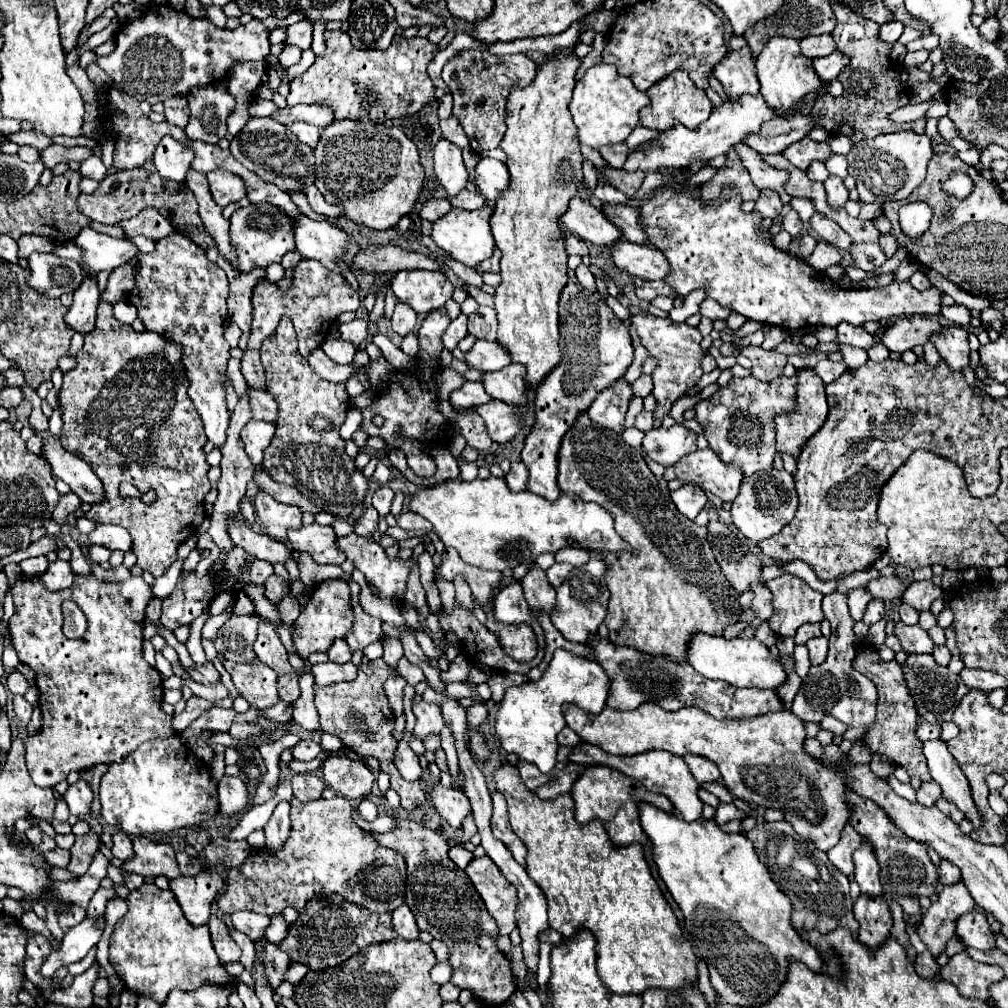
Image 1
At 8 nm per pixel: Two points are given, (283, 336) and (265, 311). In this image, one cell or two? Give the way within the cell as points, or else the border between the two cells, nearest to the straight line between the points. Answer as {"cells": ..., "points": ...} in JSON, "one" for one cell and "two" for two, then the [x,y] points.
{"cells":"two","points":[[260,351],[263,340],[269,338],[275,332],[280,319],[282,317],[289,317],[298,336],[298,349],[303,356]]}

